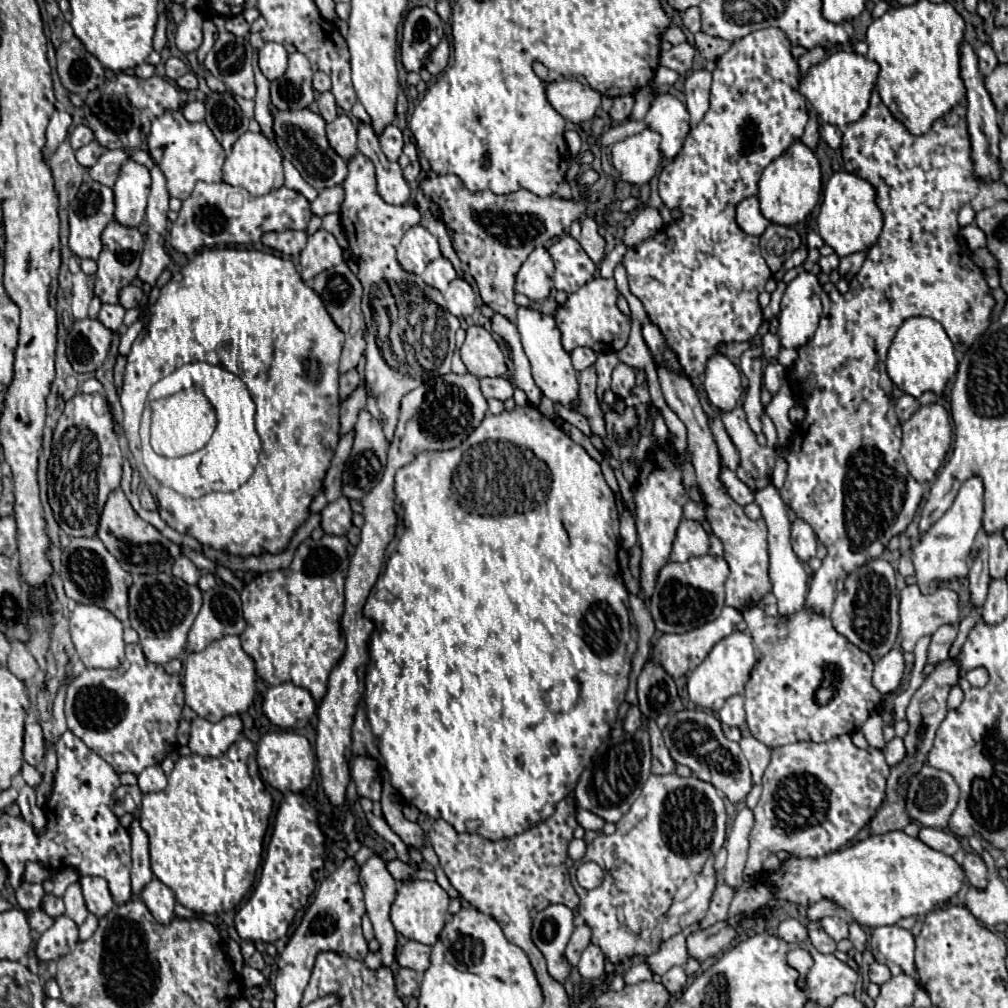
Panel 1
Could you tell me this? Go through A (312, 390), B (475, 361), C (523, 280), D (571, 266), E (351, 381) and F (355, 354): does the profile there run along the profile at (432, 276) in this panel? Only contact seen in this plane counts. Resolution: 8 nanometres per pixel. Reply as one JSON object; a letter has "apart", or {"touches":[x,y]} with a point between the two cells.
{"A":"apart","B":"apart","C":"apart","D":"apart","E":"apart","F":"apart"}

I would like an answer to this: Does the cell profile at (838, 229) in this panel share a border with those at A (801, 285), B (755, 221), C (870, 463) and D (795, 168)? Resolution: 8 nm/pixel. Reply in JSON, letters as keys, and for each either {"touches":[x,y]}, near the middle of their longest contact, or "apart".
{"A":"apart","B":"apart","C":{"touches":[874,202]},"D":{"touches":[822,191]}}

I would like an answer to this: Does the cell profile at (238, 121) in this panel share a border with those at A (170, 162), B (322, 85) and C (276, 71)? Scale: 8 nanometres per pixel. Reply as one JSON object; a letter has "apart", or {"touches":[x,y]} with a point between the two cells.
{"A":{"touches":[215,136]},"B":"apart","C":"apart"}

